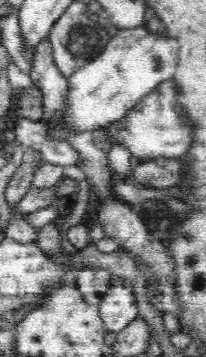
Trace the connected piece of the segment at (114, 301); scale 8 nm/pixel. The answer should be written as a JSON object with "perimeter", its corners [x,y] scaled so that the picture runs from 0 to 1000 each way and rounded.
{"perimeter":[[[568,790],[534,798],[481,849],[476,880],[505,927],[568,936],[680,891],[646,818],[612,793]]]}

